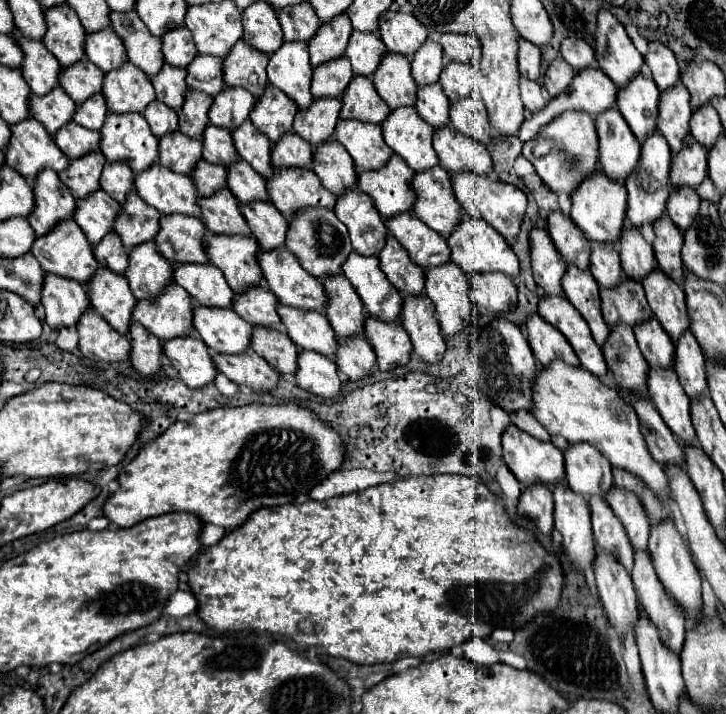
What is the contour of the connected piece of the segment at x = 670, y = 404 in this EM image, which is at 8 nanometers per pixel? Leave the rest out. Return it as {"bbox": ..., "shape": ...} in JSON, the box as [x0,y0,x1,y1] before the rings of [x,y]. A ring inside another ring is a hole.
{"bbox":[650,369,698,445],"shape":[[[650,369],[650,399],[654,401],[664,423],[672,429],[680,443],[698,445],[696,431],[690,419],[690,399],[680,387],[674,371],[652,371]]]}

